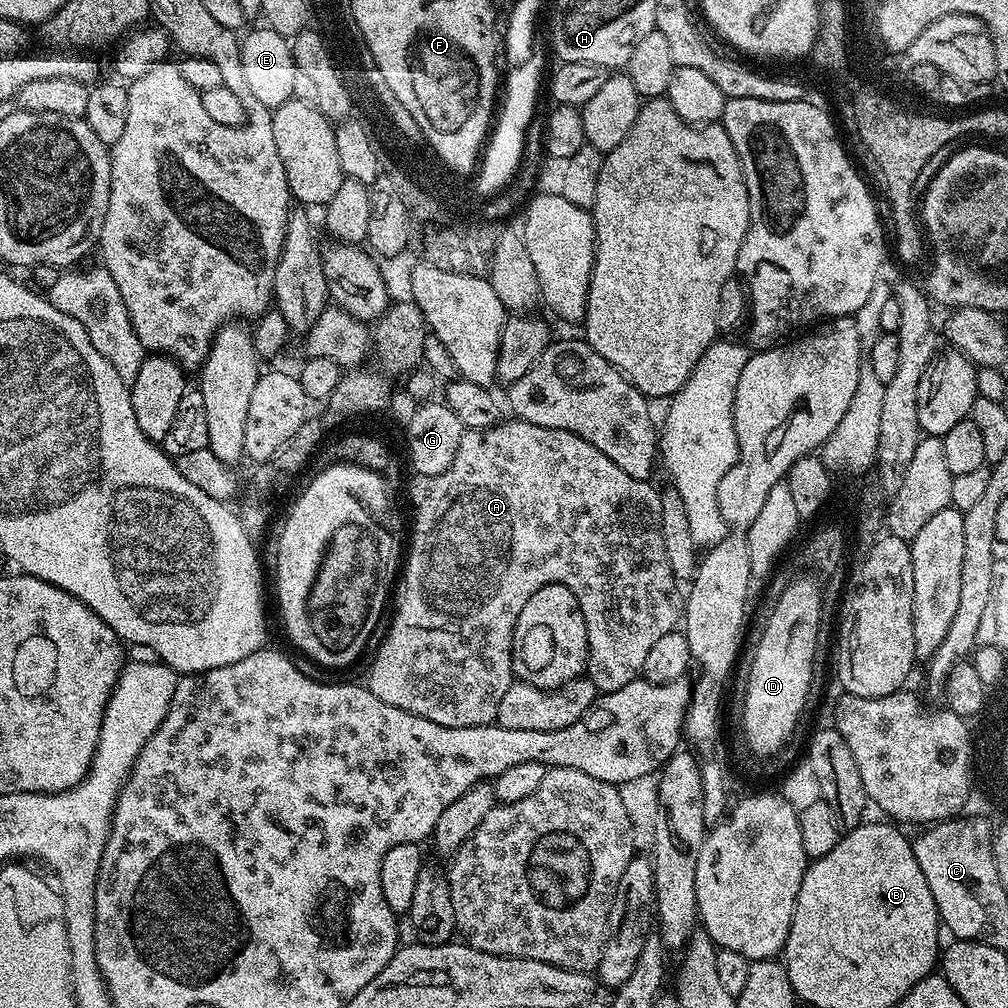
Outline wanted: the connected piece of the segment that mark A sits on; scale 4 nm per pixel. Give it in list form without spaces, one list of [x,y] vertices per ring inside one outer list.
[[[519,418],[505,419],[493,428],[469,428],[458,442],[458,454],[454,454],[454,462],[450,462],[450,466],[442,470],[442,474],[416,476],[413,481],[408,488],[412,495],[412,545],[408,548],[408,565],[404,568],[404,577],[401,580],[399,577],[394,588],[396,609],[392,612],[392,625],[389,626],[384,641],[376,648],[376,657],[368,668],[368,680],[366,679],[367,688],[378,698],[382,698],[386,706],[398,706],[398,710],[406,710],[418,718],[438,722],[438,726],[465,728],[493,723],[498,714],[498,702],[502,702],[502,694],[506,694],[506,690],[514,682],[512,635],[518,614],[522,614],[522,606],[526,606],[526,602],[530,602],[530,598],[538,594],[542,586],[561,584],[574,594],[574,598],[578,598],[588,635],[586,676],[594,682],[597,693],[600,694],[622,690],[622,686],[637,679],[643,673],[646,658],[650,655],[650,649],[658,643],[658,638],[670,634],[677,627],[682,612],[678,600],[676,604],[678,583],[671,574],[663,546],[661,489],[656,489],[648,480],[630,478],[630,474],[614,466],[614,462],[610,462],[610,458],[606,458],[606,454],[602,454],[598,446],[586,442],[578,434],[534,426],[534,422]]]

